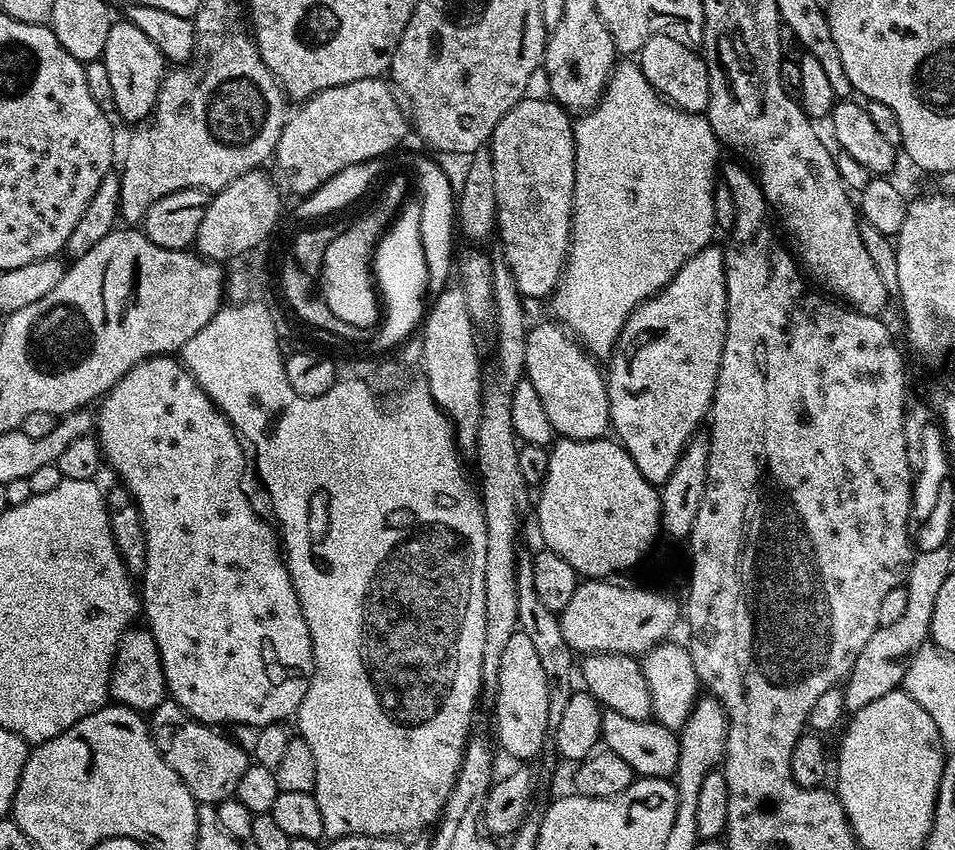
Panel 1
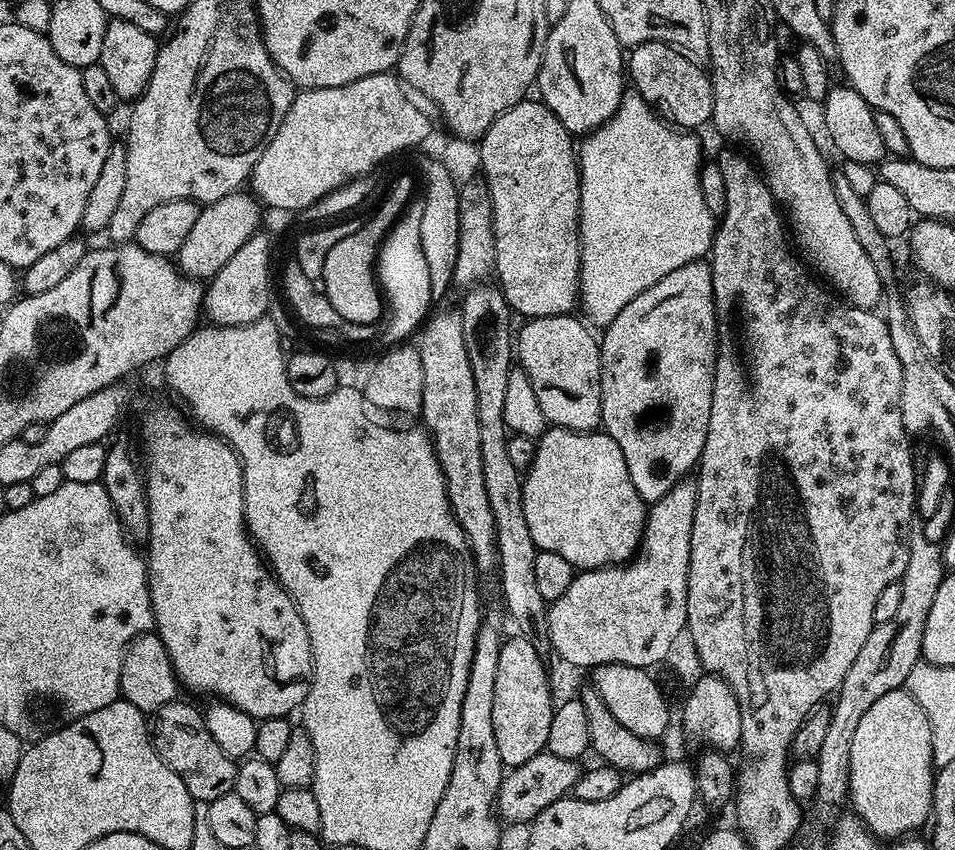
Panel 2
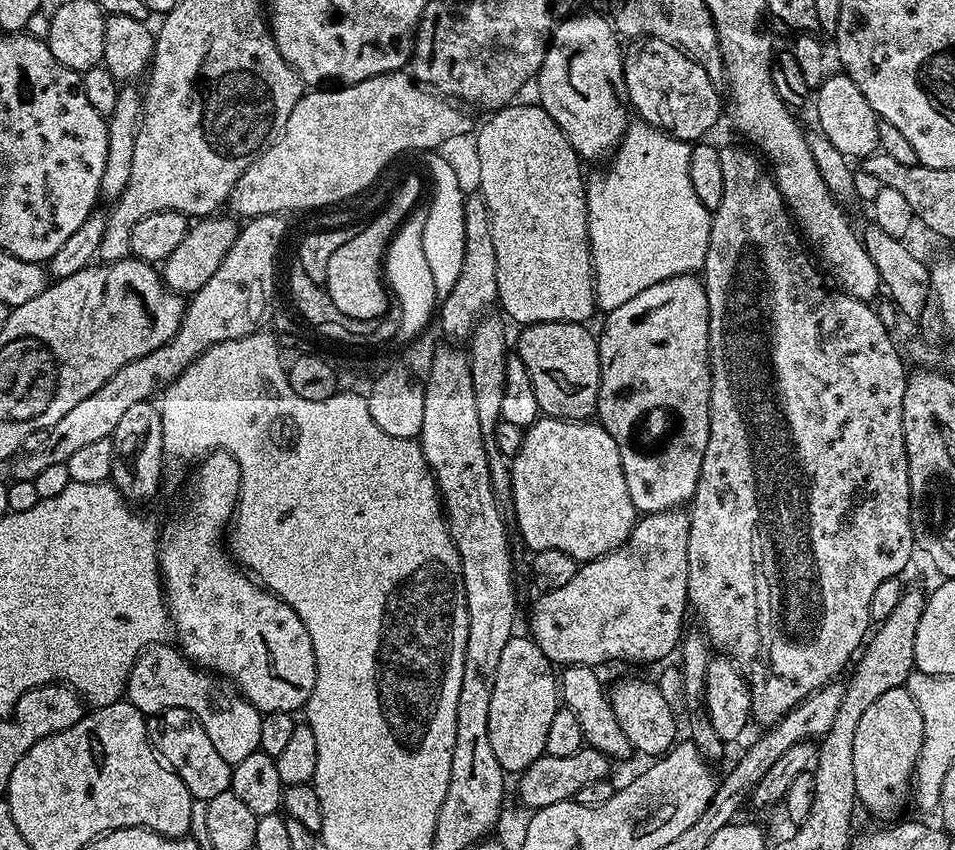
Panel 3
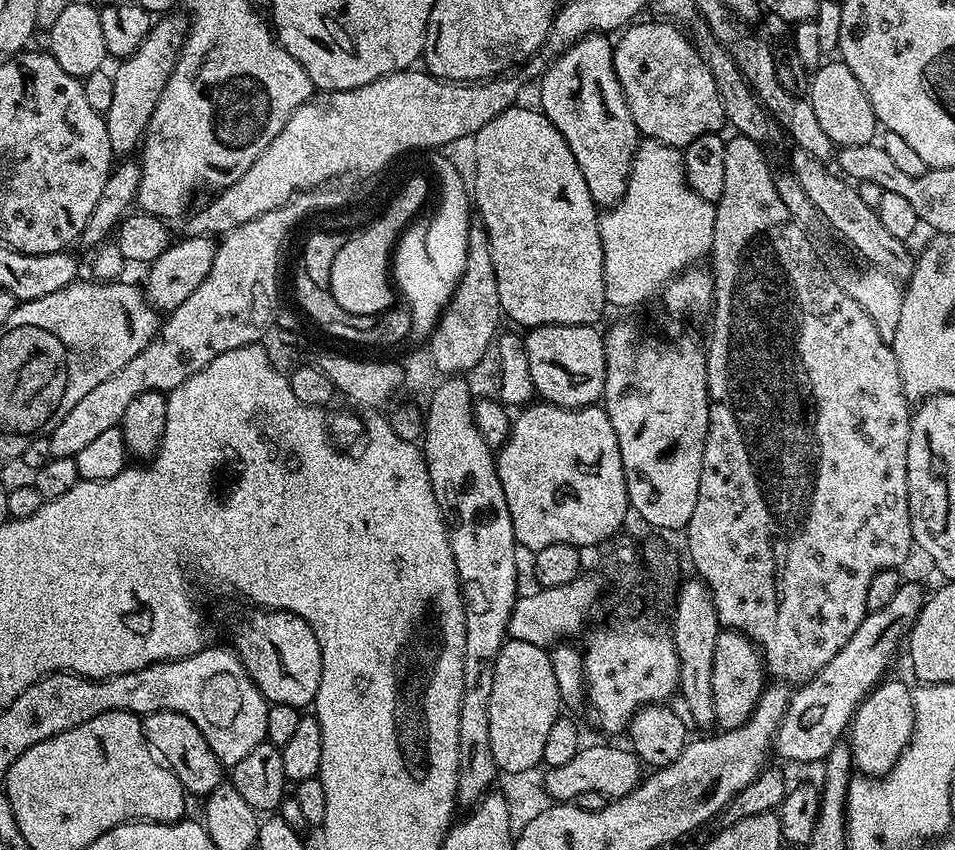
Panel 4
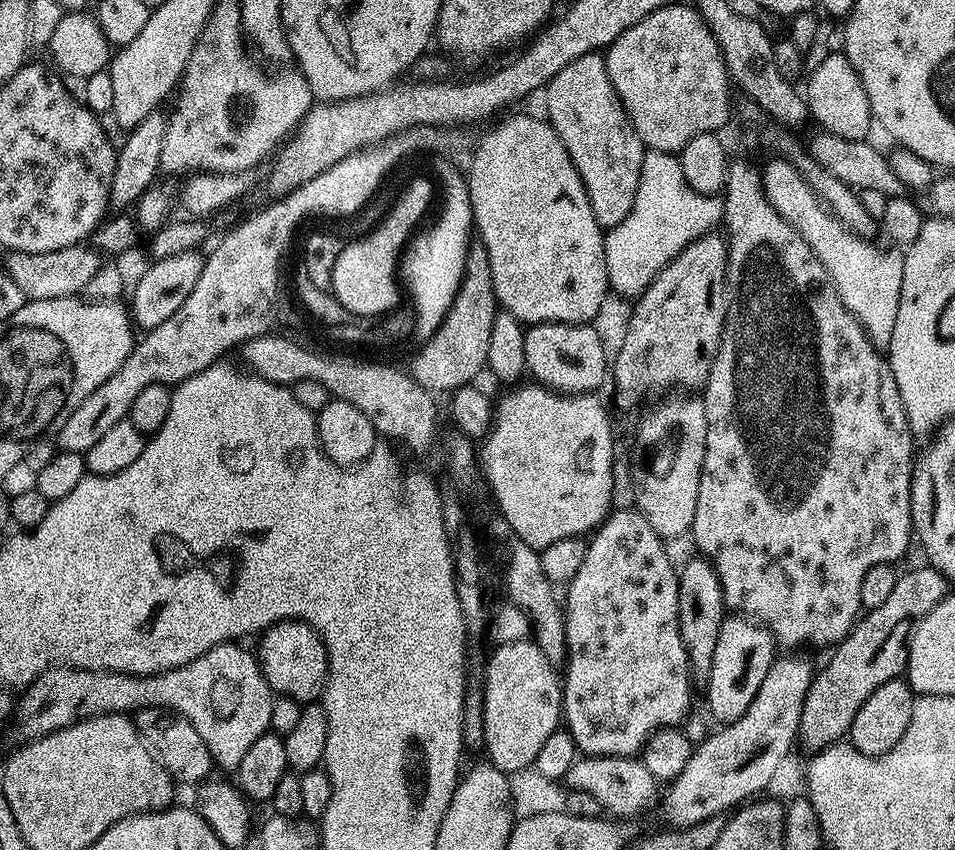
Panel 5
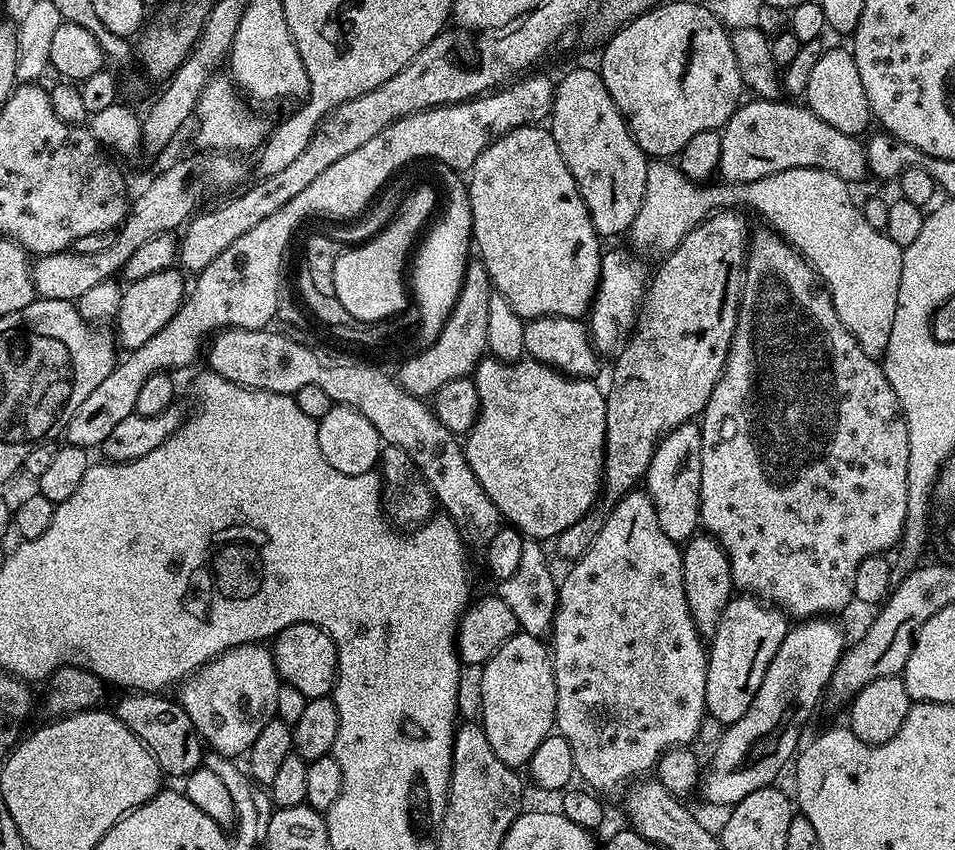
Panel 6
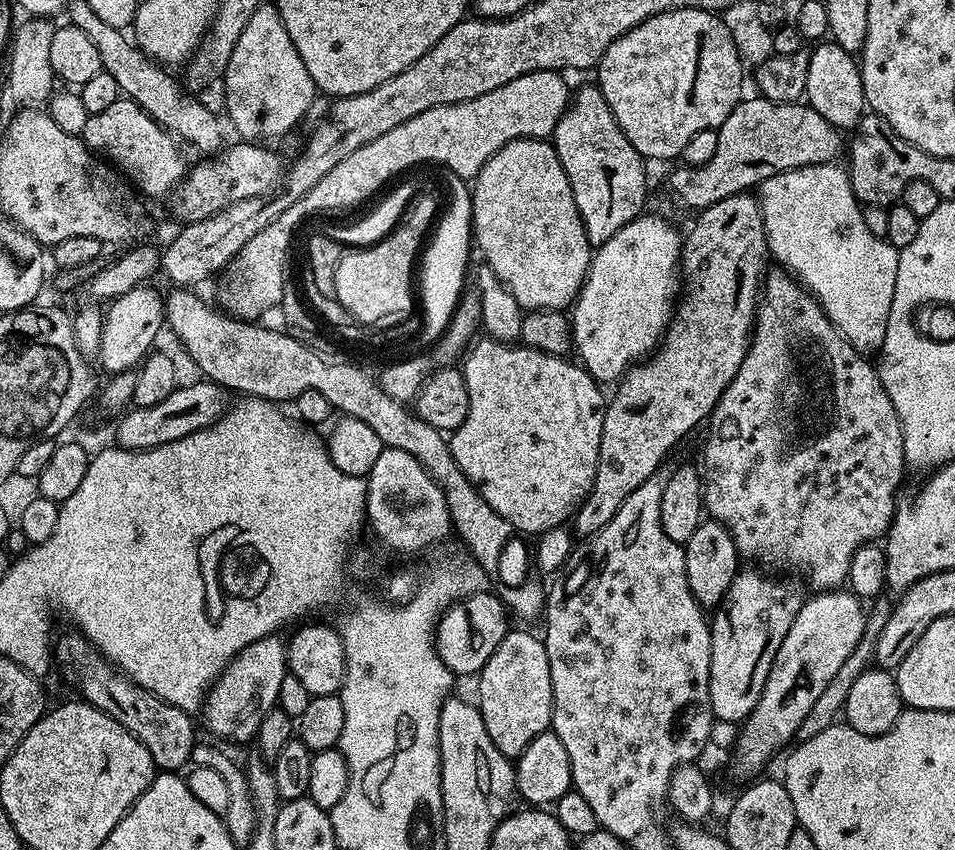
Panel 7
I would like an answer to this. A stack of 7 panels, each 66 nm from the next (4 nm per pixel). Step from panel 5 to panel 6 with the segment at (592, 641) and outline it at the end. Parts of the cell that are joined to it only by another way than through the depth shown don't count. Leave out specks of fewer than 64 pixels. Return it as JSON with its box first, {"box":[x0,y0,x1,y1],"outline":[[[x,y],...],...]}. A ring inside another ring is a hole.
{"box":[550,490,708,794],"outline":[[[633,490],[627,492],[612,507],[611,514],[606,518],[598,538],[582,554],[580,560],[571,565],[568,577],[559,581],[559,604],[553,616],[550,633],[550,651],[552,669],[556,683],[556,723],[555,731],[566,742],[570,742],[570,750],[574,758],[574,766],[585,785],[597,794],[612,792],[615,788],[623,789],[629,782],[644,778],[655,769],[661,756],[670,748],[683,748],[697,739],[699,726],[706,715],[706,678],[708,677],[708,653],[705,641],[690,618],[690,610],[686,606],[686,590],[682,586],[681,545],[677,541],[666,538],[662,534],[662,526],[658,526],[658,516],[647,491]]]}

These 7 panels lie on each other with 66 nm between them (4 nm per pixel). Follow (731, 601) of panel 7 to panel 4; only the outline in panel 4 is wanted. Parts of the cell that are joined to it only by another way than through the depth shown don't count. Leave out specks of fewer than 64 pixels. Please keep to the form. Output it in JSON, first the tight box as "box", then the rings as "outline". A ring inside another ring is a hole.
{"box":[714,630,766,730],"outline":[[[721,630],[714,650],[714,714],[717,725],[727,730],[747,724],[765,687],[766,669],[759,648],[739,632]]]}

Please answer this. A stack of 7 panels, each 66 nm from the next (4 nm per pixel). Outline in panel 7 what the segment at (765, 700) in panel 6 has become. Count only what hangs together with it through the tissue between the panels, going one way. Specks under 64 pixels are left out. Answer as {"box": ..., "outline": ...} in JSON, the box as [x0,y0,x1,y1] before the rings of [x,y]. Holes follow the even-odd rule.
{"box":[731,590,866,782],"outline":[[[824,590],[819,594],[812,594],[809,600],[805,599],[801,603],[790,630],[786,630],[786,638],[782,638],[782,646],[778,646],[778,654],[774,654],[774,662],[770,666],[766,686],[762,686],[762,694],[754,710],[739,729],[739,736],[735,742],[734,751],[731,753],[734,775],[741,776],[744,782],[759,777],[763,773],[760,771],[771,762],[772,755],[779,748],[787,749],[797,739],[799,727],[813,709],[814,702],[821,697],[822,690],[829,686],[830,680],[834,678],[838,670],[842,669],[842,662],[846,661],[864,636],[866,625],[864,625],[863,607],[865,608],[865,605],[860,597],[853,596],[848,590]]]}

